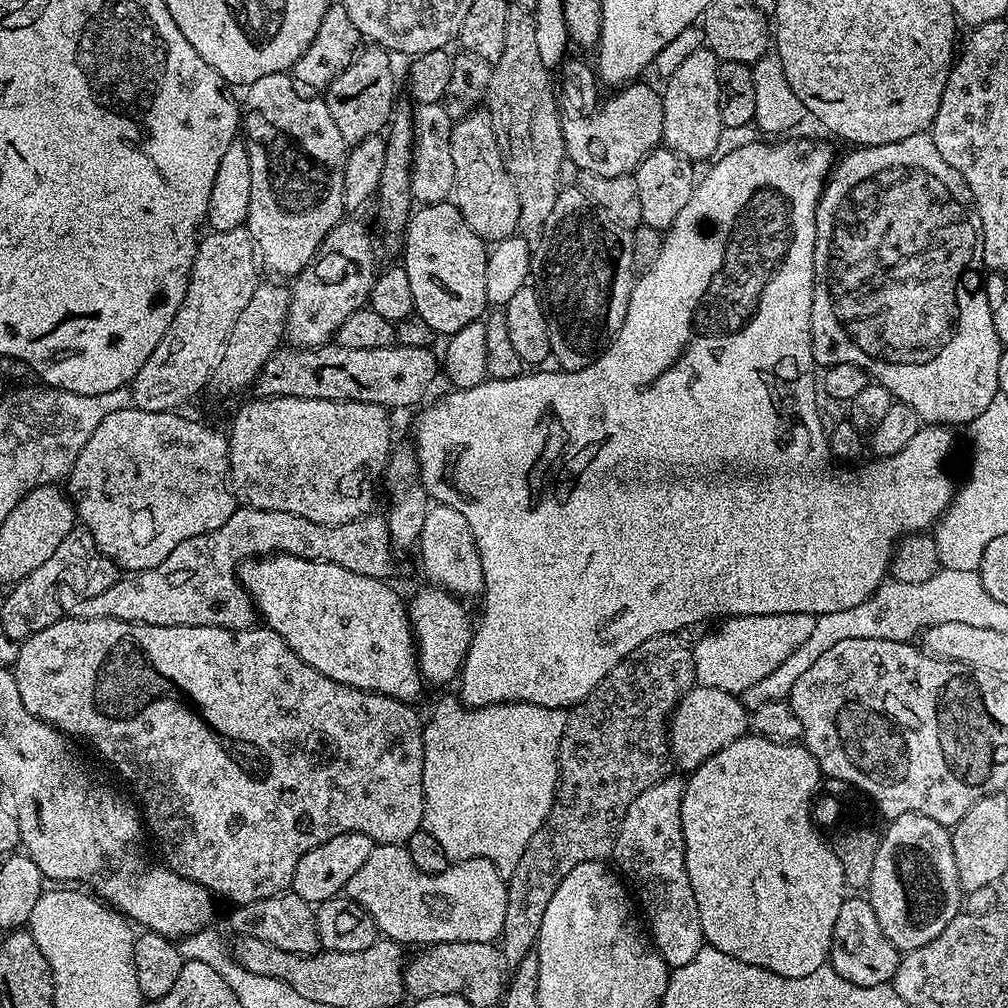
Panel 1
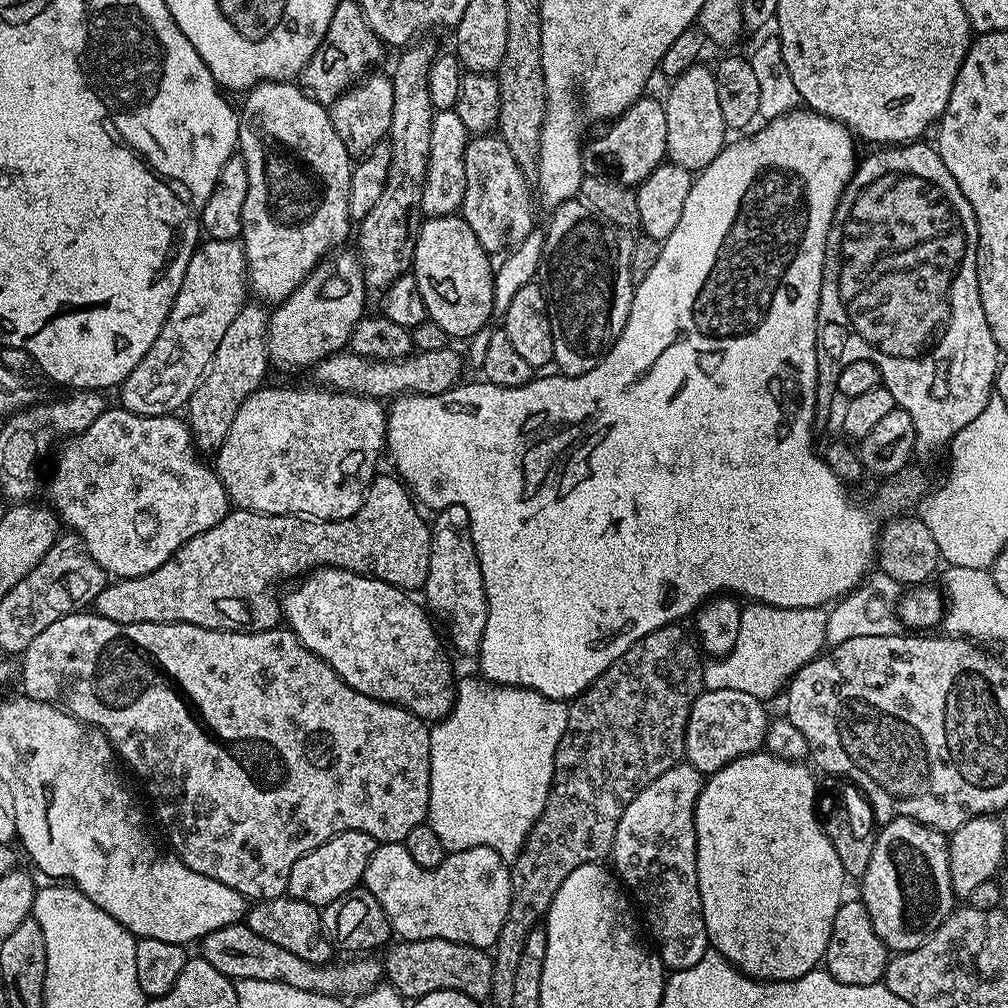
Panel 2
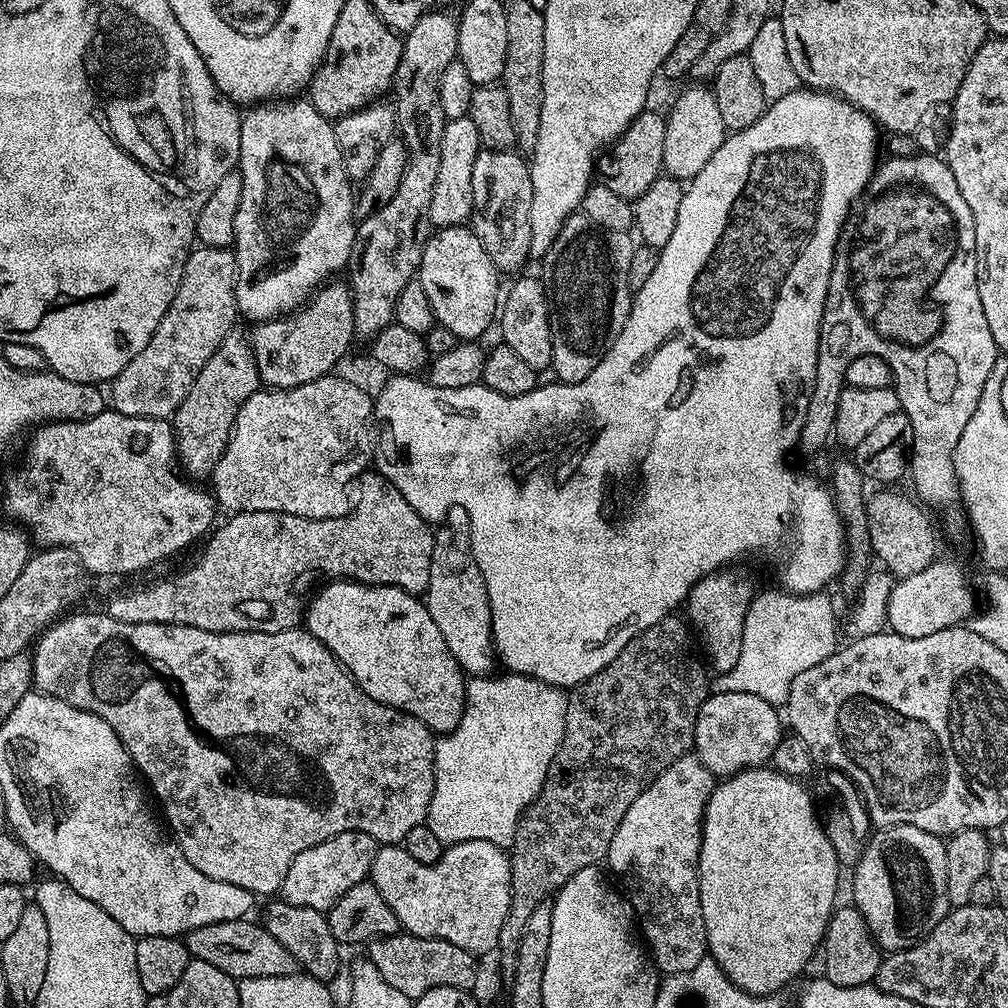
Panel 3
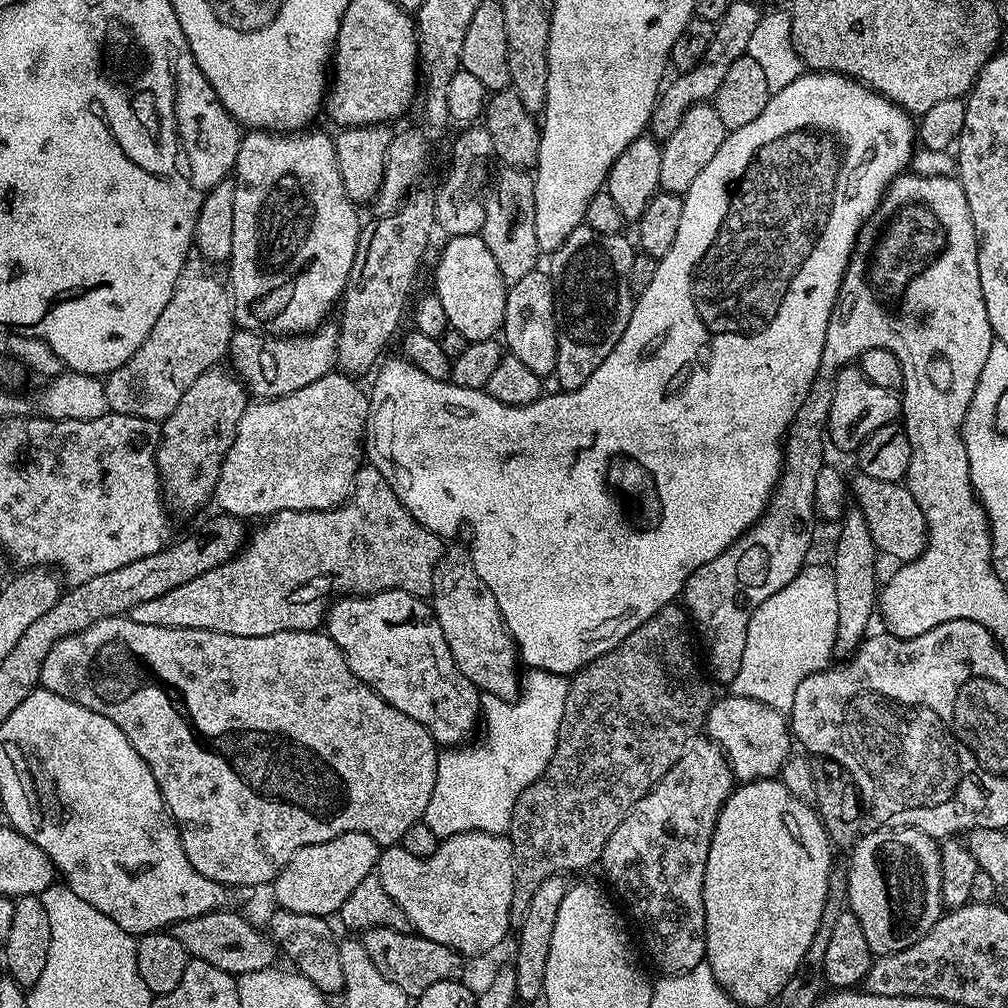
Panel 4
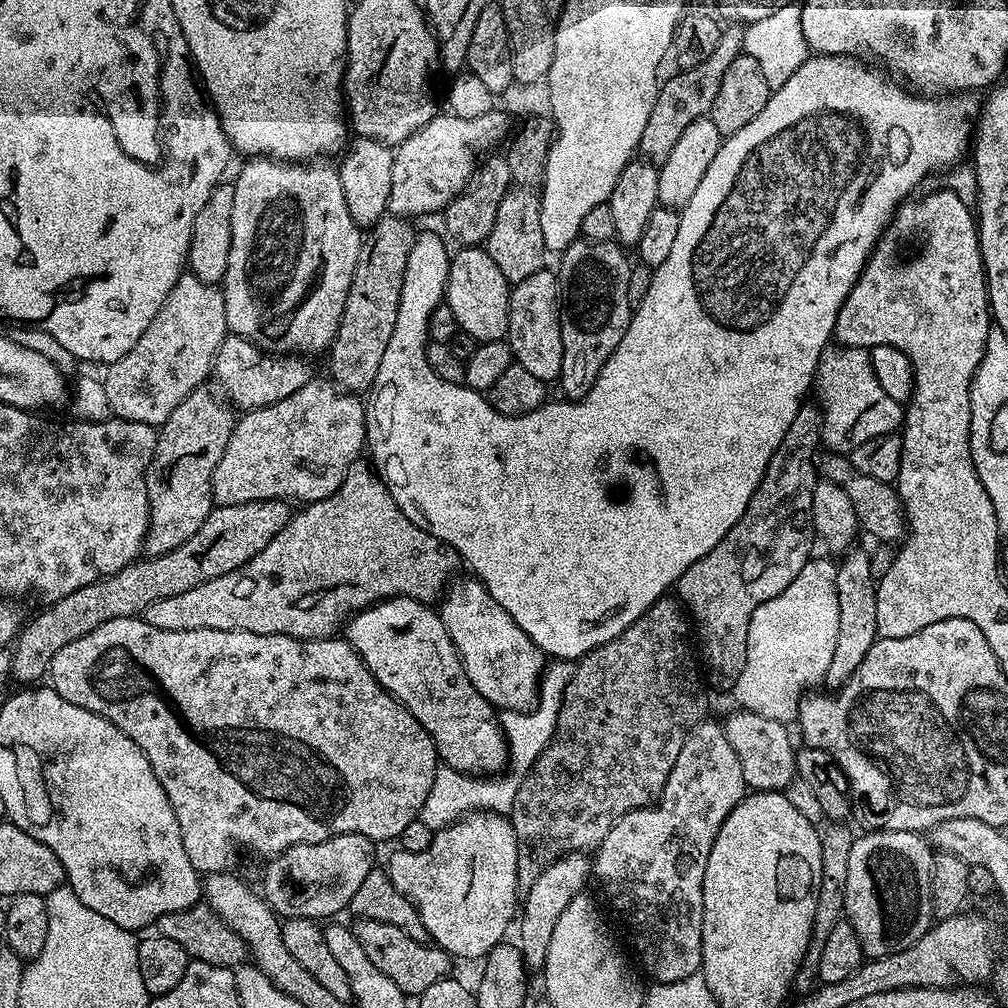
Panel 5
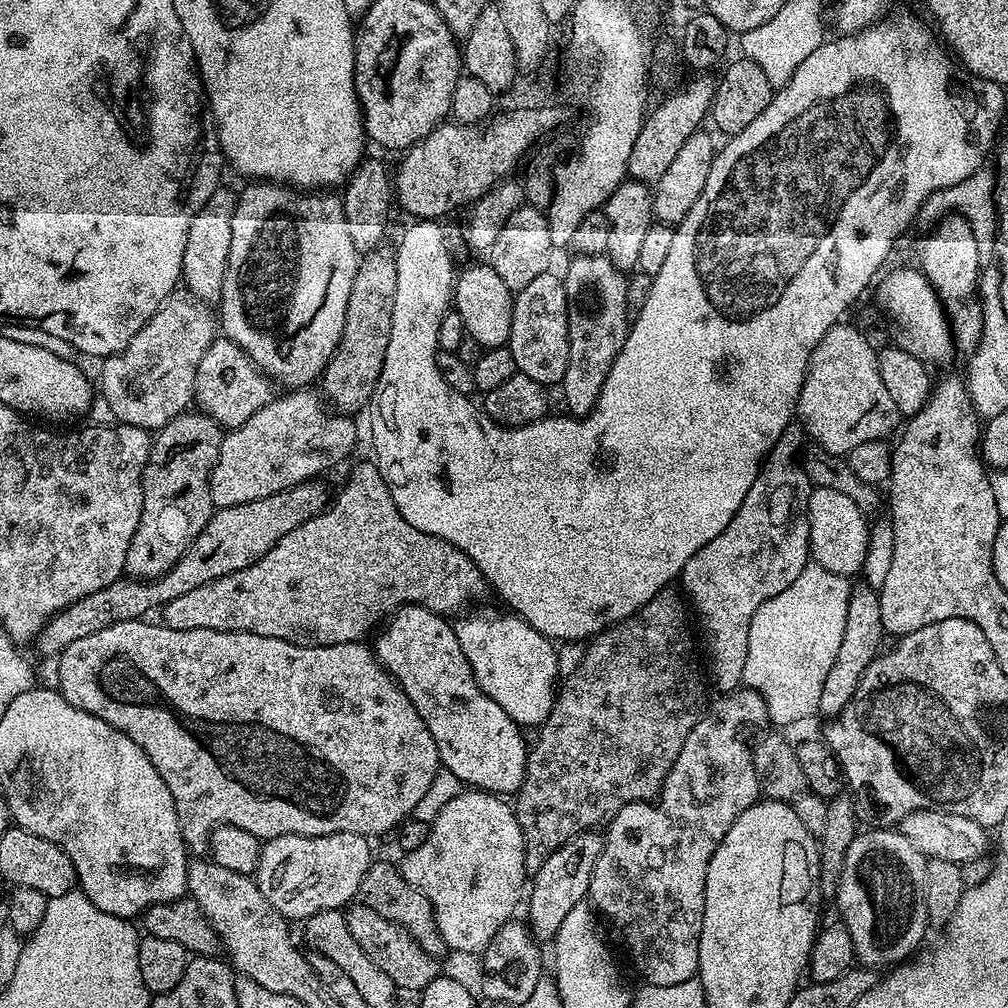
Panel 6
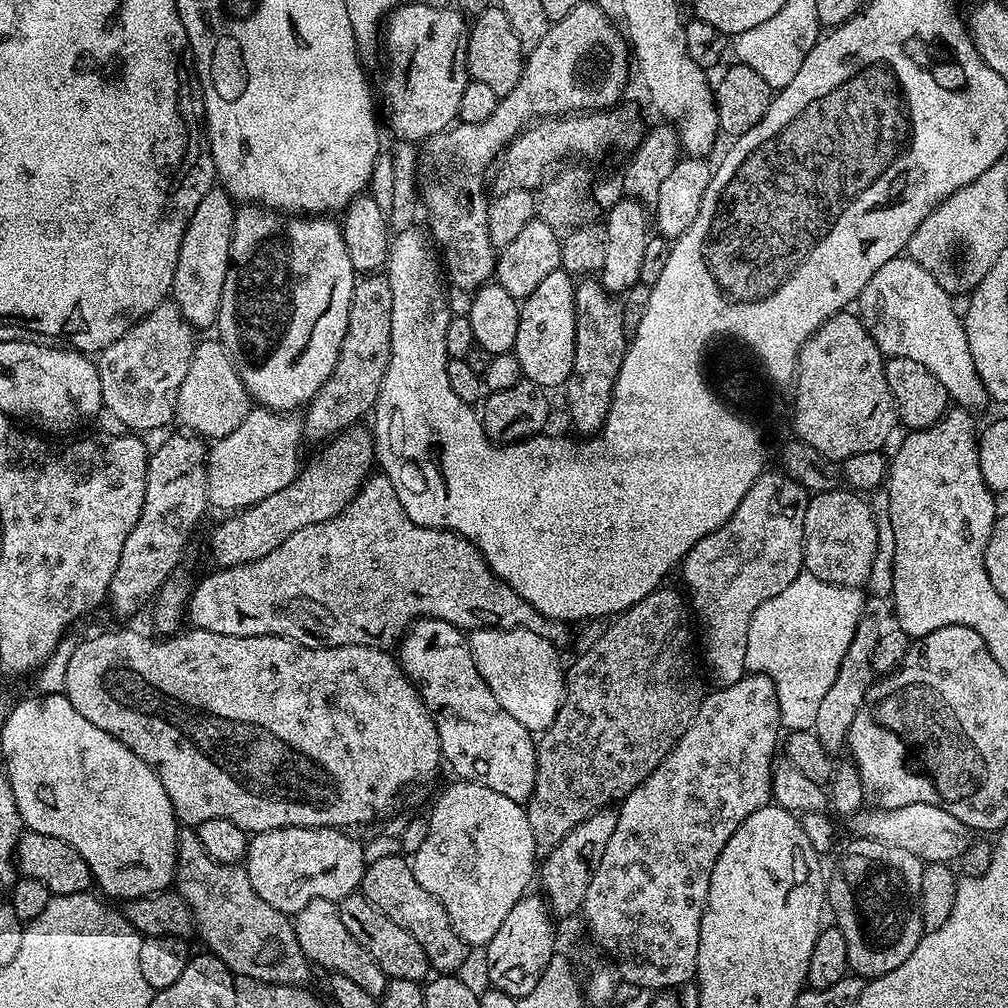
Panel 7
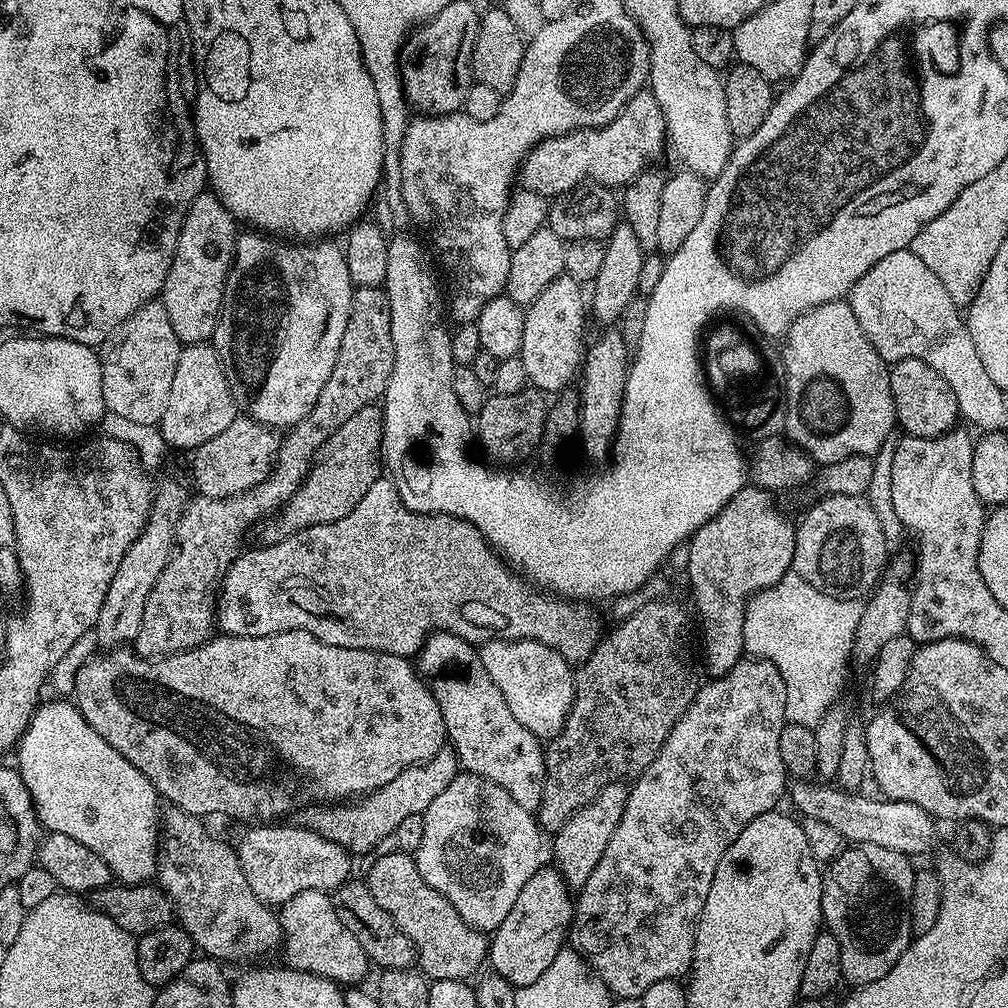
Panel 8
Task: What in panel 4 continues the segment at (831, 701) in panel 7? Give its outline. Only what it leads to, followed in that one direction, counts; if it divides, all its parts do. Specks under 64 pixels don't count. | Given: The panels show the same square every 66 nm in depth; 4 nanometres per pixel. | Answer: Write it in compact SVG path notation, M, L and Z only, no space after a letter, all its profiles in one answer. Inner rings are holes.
M855 506L843 509L838 520L840 533L836 536L836 549L832 552L830 567L834 574L834 594L838 601L838 630L836 631L835 655L847 658L864 643L869 635L868 627L878 608L878 583L876 584L876 543L870 538L866 518Z

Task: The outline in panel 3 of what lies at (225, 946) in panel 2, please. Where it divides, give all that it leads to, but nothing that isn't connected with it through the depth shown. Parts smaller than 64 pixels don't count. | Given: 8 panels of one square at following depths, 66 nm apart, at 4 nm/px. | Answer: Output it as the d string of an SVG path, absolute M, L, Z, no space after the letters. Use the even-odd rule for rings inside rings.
M245 918L234 922L210 922L210 926L198 926L198 930L190 930L183 937L184 945L188 947L191 959L210 962L222 974L231 976L239 982L246 978L278 978L279 976L297 975L298 965L294 954L273 938L264 929L263 923L255 919Z

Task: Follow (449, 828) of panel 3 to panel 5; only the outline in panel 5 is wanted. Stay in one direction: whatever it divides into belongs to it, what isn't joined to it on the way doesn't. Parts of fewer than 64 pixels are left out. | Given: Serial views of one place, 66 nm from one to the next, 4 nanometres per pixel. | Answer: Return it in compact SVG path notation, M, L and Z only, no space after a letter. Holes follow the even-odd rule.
M552 660L544 669L536 707L526 712L504 712L499 717L504 739L508 741L510 770L503 774L483 776L459 772L447 766L437 767L434 786L430 786L430 794L426 794L426 802L422 802L422 810L418 817L422 822L426 822L426 826L430 826L433 834L472 812L511 813L514 794L518 794L521 779L528 775L534 762L552 740L560 713L560 697L570 678L574 678L575 669L576 664L571 660Z

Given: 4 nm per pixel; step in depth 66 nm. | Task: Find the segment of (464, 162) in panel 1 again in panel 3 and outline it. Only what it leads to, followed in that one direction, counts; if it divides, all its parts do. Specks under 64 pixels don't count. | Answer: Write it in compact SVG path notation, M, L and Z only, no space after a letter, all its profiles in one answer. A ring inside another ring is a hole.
M484 148L470 160L472 215L470 227L478 242L490 254L497 269L507 274L530 260L530 182L529 161L516 150ZM517 152L517 153L516 153Z

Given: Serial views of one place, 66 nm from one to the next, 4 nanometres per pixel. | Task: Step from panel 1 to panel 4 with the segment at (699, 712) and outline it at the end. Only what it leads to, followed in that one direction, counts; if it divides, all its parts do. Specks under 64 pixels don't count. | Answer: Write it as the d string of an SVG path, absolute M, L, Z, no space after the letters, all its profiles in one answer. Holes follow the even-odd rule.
M725 694L708 710L706 736L719 746L737 781L771 780L779 777L782 766L794 748L794 737L785 713L754 698Z

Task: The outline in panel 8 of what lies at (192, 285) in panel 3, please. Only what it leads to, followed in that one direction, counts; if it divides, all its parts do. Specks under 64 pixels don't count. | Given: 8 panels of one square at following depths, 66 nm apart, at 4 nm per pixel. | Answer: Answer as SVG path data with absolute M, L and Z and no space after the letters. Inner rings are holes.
M159 299L143 304L122 326L115 328L99 345L102 366L102 394L104 407L114 414L122 414L131 421L159 425L170 398L174 370L178 370L181 342L170 324L170 314Z

